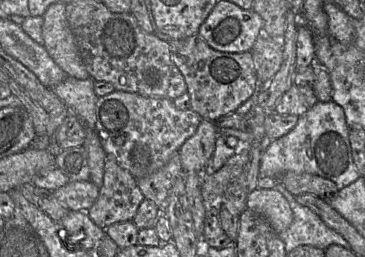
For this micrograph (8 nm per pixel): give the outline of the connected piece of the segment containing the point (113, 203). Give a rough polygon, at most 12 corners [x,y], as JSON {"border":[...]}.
{"border":[[106,156],[87,214],[105,230],[132,221],[143,200],[137,179]]}

